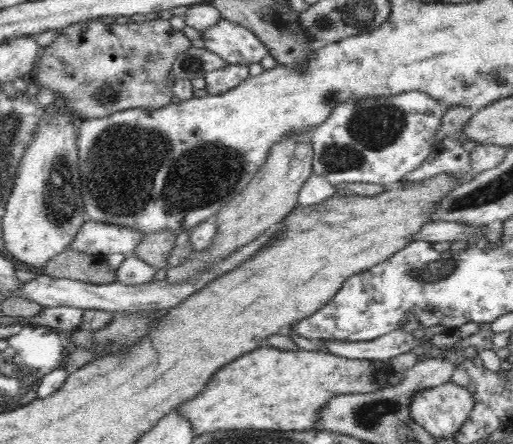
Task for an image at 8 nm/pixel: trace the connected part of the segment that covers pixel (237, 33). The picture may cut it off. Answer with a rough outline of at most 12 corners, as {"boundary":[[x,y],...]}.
{"boundary":[[224,18],[206,27],[205,49],[230,65],[269,54],[254,32]]}

